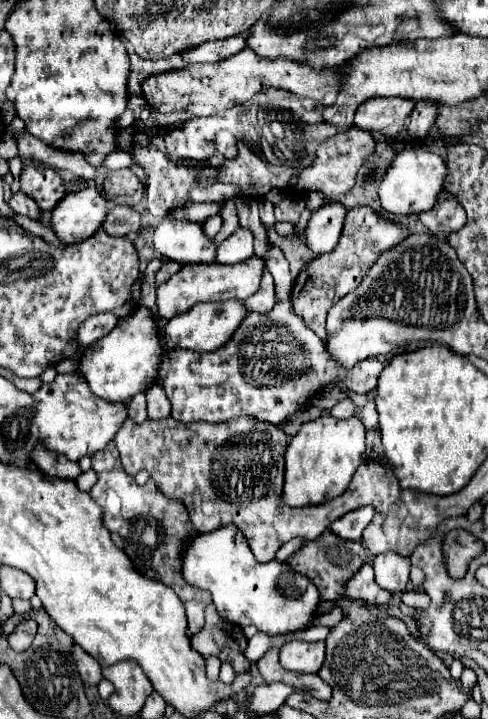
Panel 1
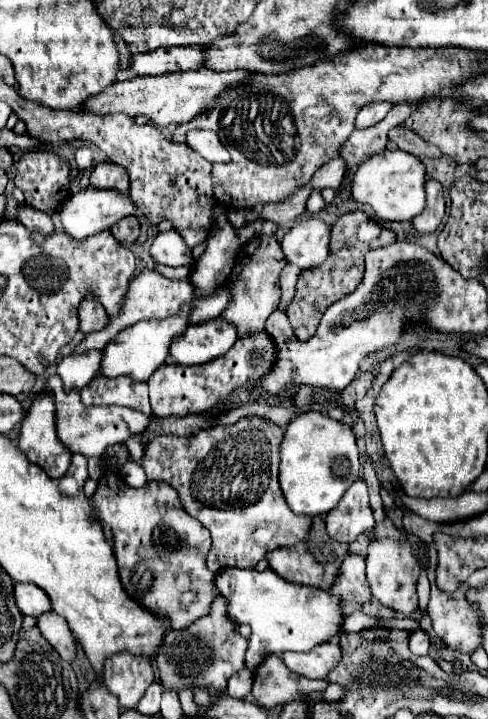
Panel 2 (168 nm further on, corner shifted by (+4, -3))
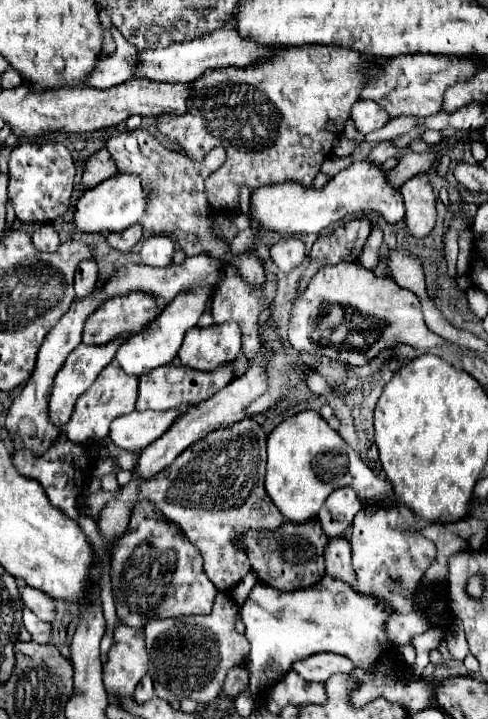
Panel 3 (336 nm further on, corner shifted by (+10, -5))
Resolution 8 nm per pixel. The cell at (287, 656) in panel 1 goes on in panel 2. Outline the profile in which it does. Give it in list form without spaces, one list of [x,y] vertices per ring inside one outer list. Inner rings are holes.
[[[330,639],[322,645],[316,645],[308,653],[282,653],[284,665],[308,679],[326,679],[332,665],[336,665],[336,657],[340,657],[340,647],[336,639]]]

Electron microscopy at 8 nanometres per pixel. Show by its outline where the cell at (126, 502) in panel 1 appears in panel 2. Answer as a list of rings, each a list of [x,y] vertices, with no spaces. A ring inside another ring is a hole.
[[[106,469],[98,479],[92,505],[96,517],[114,533],[114,555],[128,595],[150,611],[166,615],[172,629],[186,629],[208,613],[212,599],[218,595],[214,573],[206,567],[210,533],[184,511],[176,489],[164,481],[148,481],[144,487],[132,489],[118,473]]]

